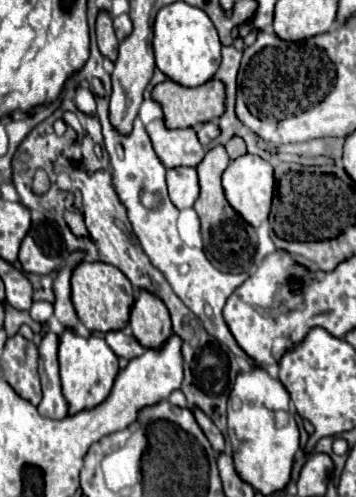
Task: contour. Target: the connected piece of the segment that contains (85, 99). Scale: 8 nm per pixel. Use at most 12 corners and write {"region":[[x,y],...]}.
{"region":[[76,90],[76,106],[84,114],[96,112],[94,94]]}

